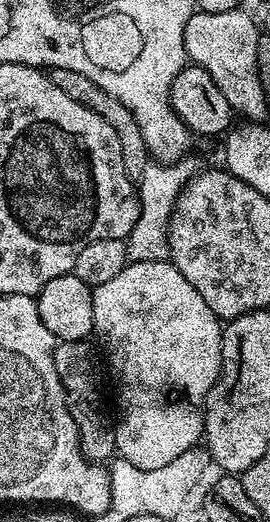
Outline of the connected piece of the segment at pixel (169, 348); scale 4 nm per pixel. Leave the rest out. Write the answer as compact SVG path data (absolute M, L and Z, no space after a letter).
M169 259L165 261L130 261L124 267L124 271L120 271L120 275L108 279L108 283L93 286L92 319L94 320L93 336L98 337L97 344L103 350L106 348L110 352L109 368L111 365L118 372L118 401L122 404L122 414L117 414L114 431L114 448L117 456L121 460L132 463L132 467L140 467L144 471L156 471L156 467L164 467L166 464L172 463L172 459L184 455L184 451L195 448L204 437L206 396L216 383L218 372L222 366L222 330L224 328L223 322L212 311L212 307L208 307L208 303L204 303L200 291L196 291L196 287L192 287L192 283L188 283L188 279L184 279L184 275L180 275L180 271Z

